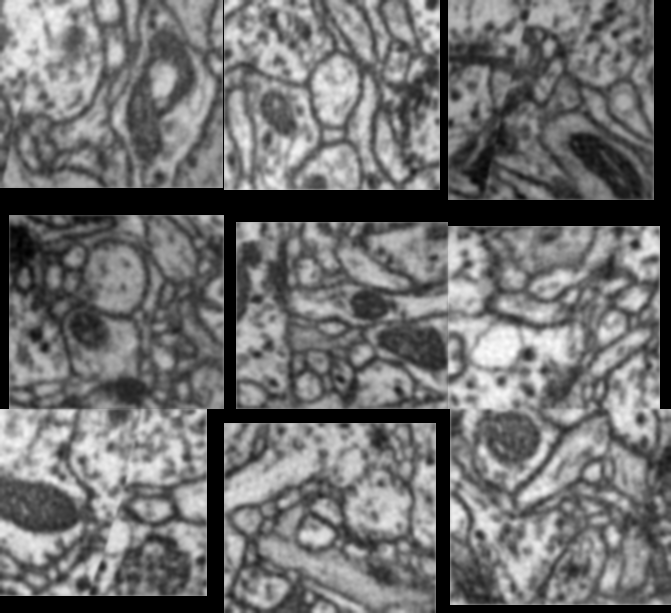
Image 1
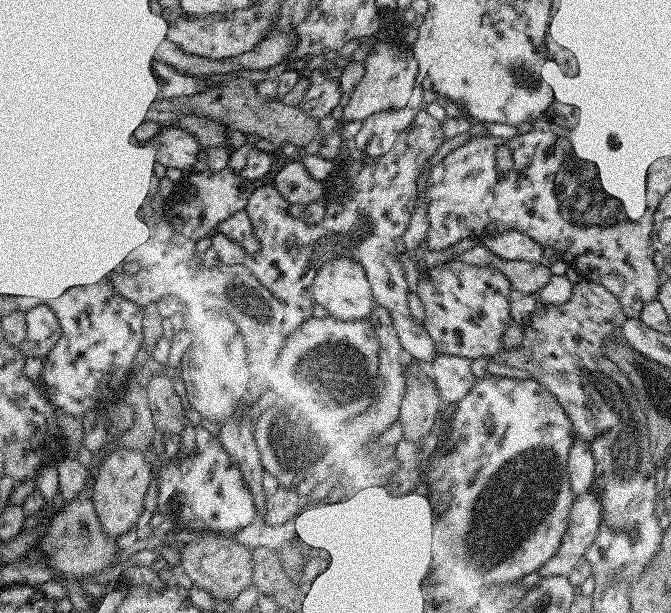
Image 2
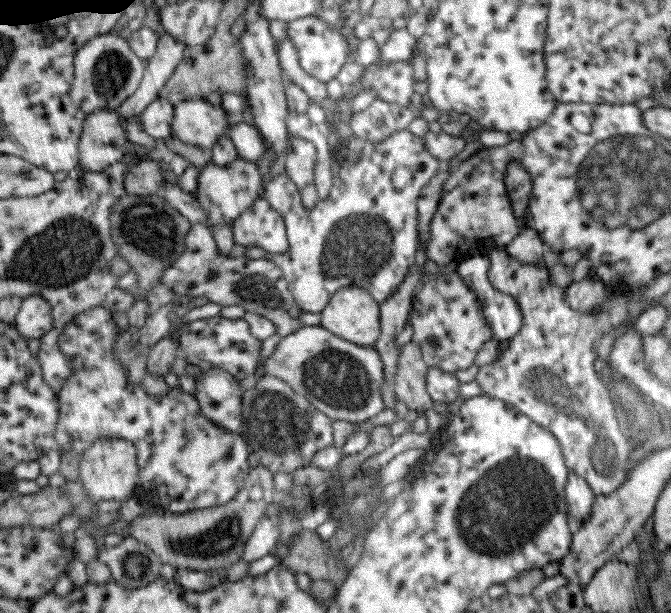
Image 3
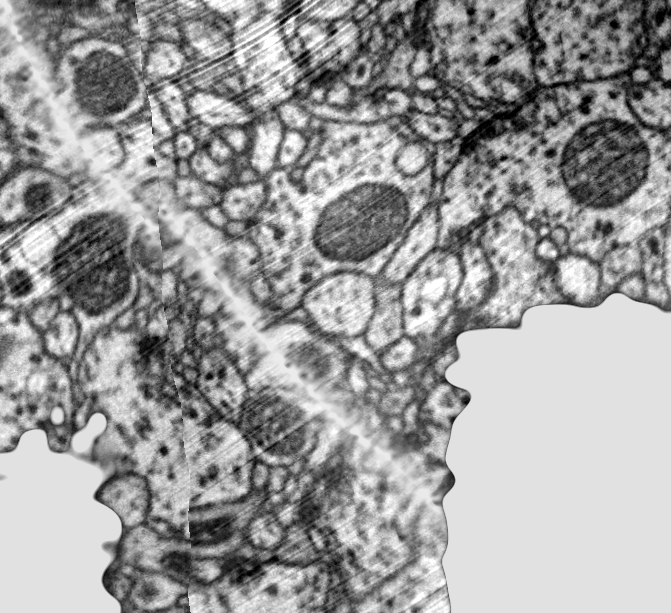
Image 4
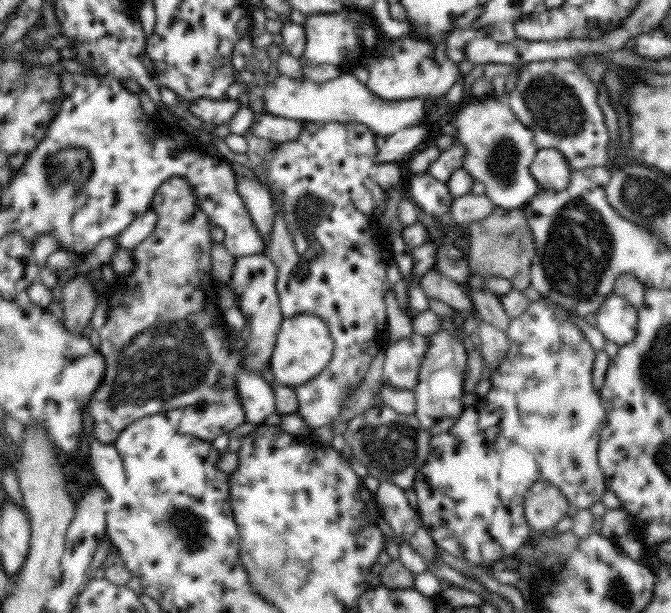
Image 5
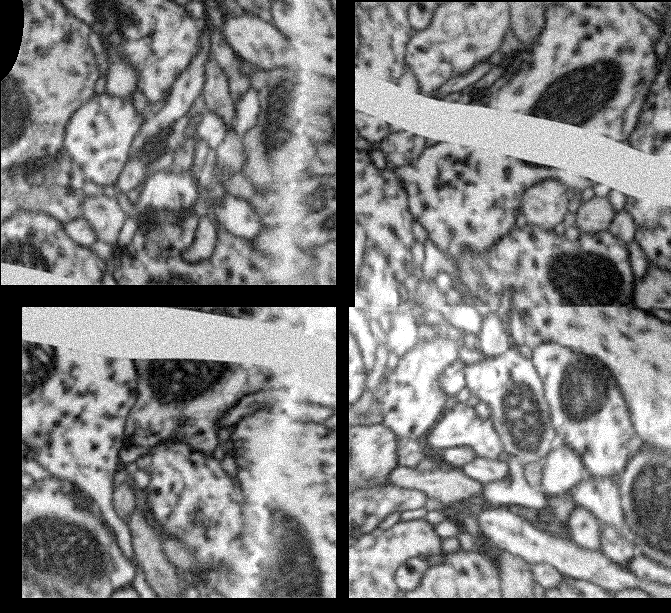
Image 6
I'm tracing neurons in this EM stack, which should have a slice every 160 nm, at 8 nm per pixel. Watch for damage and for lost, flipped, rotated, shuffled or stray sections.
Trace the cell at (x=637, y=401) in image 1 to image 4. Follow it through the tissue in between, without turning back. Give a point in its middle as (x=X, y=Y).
(x=242, y=339)

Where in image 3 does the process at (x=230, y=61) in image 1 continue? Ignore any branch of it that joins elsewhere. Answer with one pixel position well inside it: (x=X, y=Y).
(x=363, y=235)

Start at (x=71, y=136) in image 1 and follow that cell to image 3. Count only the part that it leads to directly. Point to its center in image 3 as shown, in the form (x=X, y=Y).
(x=615, y=520)

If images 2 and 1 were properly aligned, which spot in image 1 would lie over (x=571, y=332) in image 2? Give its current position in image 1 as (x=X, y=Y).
(x=540, y=121)

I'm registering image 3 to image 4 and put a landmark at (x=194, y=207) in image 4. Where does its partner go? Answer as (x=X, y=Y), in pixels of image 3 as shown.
(x=212, y=229)

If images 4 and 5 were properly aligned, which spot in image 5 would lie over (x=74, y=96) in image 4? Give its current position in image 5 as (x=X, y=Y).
(x=578, y=109)

